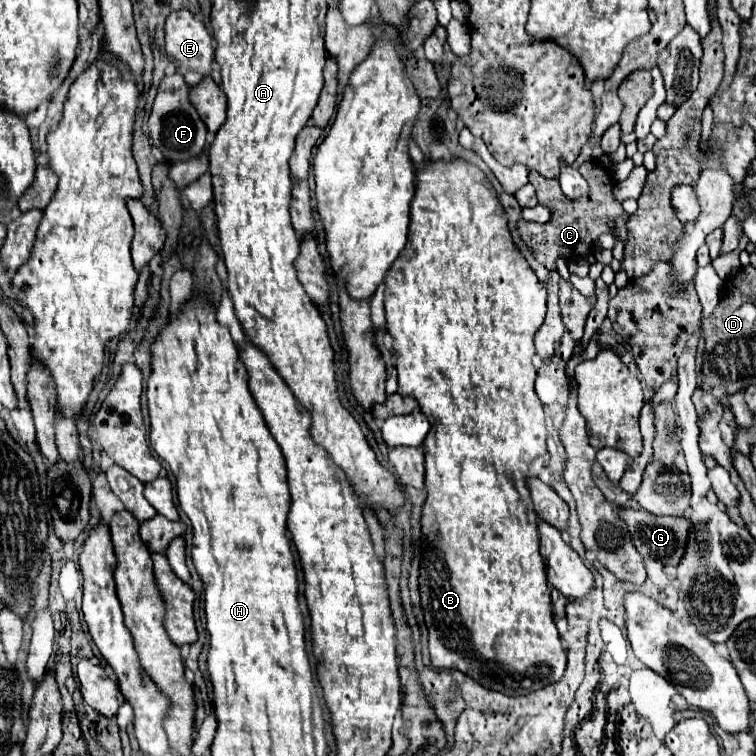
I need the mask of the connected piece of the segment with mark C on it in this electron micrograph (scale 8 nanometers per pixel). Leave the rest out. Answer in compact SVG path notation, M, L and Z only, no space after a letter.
M586 161L586 163L582 163L582 175L584 175L584 179L590 185L590 193L588 193L588 197L584 197L580 201L572 201L572 199L564 197L560 185L558 185L558 179L544 179L536 171L530 171L530 175L528 175L530 183L536 189L538 203L550 207L552 219L548 223L544 223L544 225L540 225L540 223L528 223L528 221L518 221L518 231L520 231L522 239L528 243L528 247L532 249L534 257L546 269L550 269L550 271L556 269L554 263L556 263L558 257L566 257L566 259L582 257L584 253L588 253L590 249L594 249L596 239L602 233L610 233L610 227L608 227L610 219L614 219L616 225L618 225L618 231L616 231L618 237L622 241L626 241L626 235L628 235L626 233L628 213L622 209L622 205L612 195L612 187L616 185L614 173L608 171L606 167L602 167L598 161Z

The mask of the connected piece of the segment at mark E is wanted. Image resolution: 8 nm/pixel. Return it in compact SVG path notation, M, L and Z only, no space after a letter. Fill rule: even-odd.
M180 9L176 13L170 13L166 25L164 25L164 49L166 57L174 63L176 71L184 77L186 85L194 87L202 81L202 77L212 73L212 63L214 63L214 39L204 27L202 19L196 17L194 13Z

